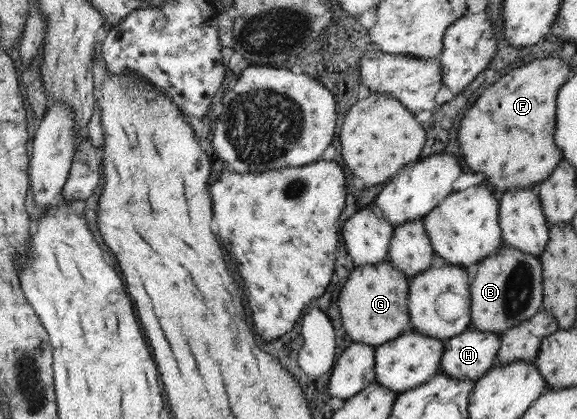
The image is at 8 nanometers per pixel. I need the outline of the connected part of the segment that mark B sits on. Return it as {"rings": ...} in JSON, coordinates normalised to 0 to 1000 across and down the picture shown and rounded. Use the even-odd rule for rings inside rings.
{"rings":[[[868,585],[816,644],[815,780],[868,797],[919,759],[939,726],[939,642],[932,613]]]}

